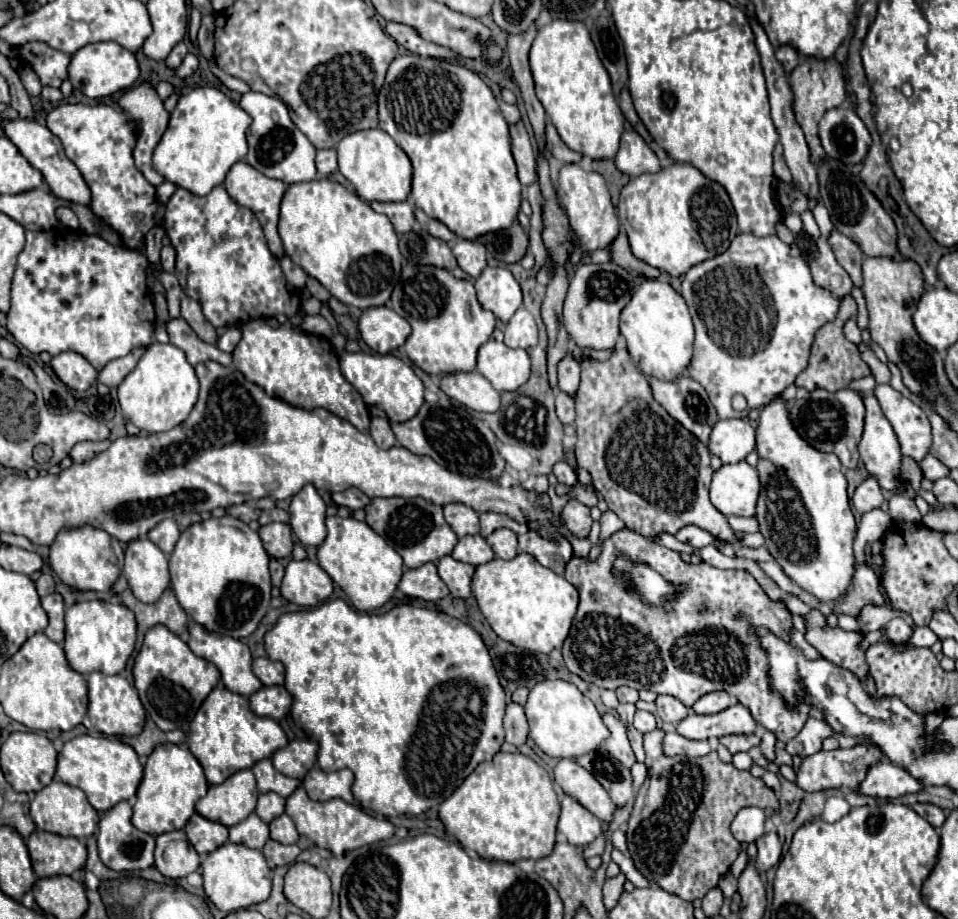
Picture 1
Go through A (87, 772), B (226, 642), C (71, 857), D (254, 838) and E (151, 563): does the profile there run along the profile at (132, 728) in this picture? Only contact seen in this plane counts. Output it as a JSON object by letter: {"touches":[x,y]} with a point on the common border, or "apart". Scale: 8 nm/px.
{"A":{"touches":[110,735]},"B":"apart","C":"apart","D":"apart","E":"apart"}

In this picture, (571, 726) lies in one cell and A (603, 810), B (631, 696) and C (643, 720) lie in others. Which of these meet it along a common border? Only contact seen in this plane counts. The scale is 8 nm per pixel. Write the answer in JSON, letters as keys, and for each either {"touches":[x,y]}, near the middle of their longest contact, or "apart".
{"A":{"touches":[564,757]},"B":"apart","C":"apart"}

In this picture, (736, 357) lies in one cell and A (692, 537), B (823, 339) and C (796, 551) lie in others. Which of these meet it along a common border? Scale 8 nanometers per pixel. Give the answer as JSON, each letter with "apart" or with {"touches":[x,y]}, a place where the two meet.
{"A":"apart","B":{"touches":[813,340]},"C":{"touches":[769,402]}}

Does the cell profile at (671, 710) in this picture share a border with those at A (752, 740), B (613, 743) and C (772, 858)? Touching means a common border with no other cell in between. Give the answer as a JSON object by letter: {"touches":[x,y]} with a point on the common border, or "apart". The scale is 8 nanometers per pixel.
{"A":"apart","B":"apart","C":"apart"}

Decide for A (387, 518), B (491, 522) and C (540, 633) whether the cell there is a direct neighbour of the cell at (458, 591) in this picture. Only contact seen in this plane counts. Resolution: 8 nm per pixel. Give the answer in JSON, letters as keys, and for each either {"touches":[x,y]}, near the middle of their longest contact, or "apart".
{"A":{"touches":[443,556]},"B":"apart","C":{"touches":[471,580]}}

